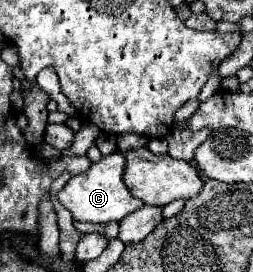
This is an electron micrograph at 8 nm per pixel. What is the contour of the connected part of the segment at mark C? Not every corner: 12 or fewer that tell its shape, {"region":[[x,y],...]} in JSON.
{"region":[[103,156],[57,198],[73,220],[121,222],[139,210],[125,156]]}

